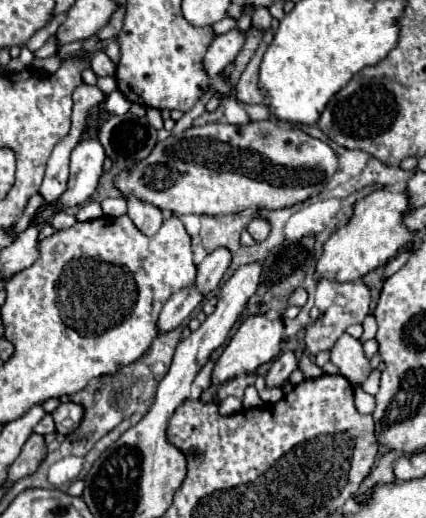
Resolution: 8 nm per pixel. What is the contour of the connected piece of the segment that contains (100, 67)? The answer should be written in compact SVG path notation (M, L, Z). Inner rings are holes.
M98 51L92 59L92 71L96 77L114 77L116 75L116 63L104 51Z

